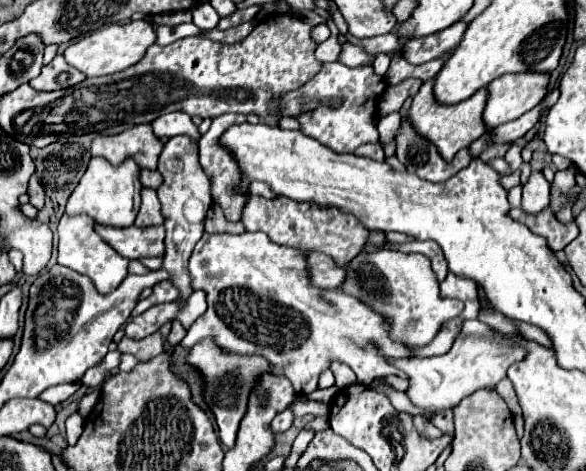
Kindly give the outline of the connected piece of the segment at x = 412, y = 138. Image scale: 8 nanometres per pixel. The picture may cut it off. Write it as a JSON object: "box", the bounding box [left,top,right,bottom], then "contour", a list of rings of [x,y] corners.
{"box":[396,119,472,181],"contour":[[[406,119],[396,135],[396,145],[396,157],[406,165],[408,173],[414,173],[426,181],[446,181],[456,175],[456,171],[464,169],[472,159],[468,149],[462,149],[450,163],[446,163],[438,149],[420,137]]]}

